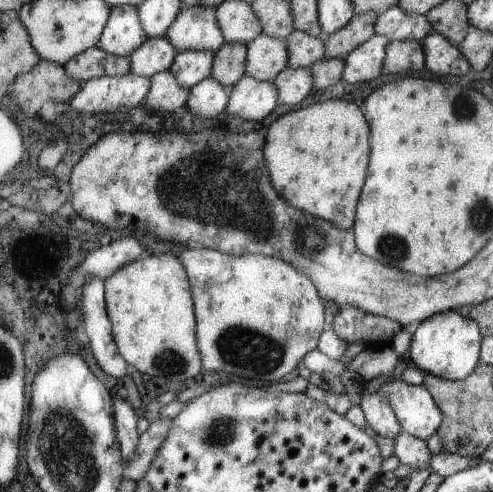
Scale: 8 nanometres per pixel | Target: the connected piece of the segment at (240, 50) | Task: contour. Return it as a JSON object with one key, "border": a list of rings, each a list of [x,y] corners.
{"border":[[[225,43],[214,52],[214,56],[216,59],[213,62],[213,70],[209,78],[214,78],[226,86],[234,86],[244,78],[248,59],[247,44]]]}

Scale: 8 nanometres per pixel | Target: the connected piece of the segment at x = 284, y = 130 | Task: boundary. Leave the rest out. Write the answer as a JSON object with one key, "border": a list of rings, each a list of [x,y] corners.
{"border":[[[327,100],[288,112],[266,132],[270,180],[292,206],[315,219],[349,230],[356,222],[364,178],[368,172],[368,122],[354,102]]]}

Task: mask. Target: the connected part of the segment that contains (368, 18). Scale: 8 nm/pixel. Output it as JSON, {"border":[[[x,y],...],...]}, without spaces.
{"border":[[[376,12],[354,15],[345,27],[333,32],[326,40],[324,59],[345,59],[358,46],[368,42],[375,35]]]}

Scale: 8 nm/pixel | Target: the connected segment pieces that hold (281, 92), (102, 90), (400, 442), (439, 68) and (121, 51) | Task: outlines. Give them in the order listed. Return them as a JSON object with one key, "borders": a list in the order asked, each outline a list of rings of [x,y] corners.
{"borders":[[[[286,67],[276,78],[274,84],[278,89],[278,104],[296,106],[300,104],[304,98],[308,98],[313,91],[312,72],[309,68],[291,69]]],[[[126,73],[124,76],[102,76],[92,78],[81,84],[81,91],[69,102],[73,110],[80,114],[106,115],[127,112],[142,105],[149,94],[152,81],[145,76],[134,76],[134,73]]],[[[401,431],[398,438],[394,438],[394,456],[400,460],[402,471],[430,470],[432,454],[427,442],[414,438],[411,434]]],[[[432,30],[421,44],[424,46],[426,68],[430,68],[433,74],[464,76],[472,67],[458,47],[438,32]]],[[[116,7],[110,10],[104,34],[101,35],[100,42],[96,43],[96,48],[124,58],[132,55],[147,38],[138,9]]]]}

